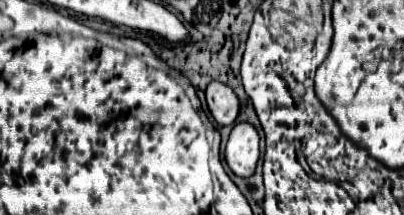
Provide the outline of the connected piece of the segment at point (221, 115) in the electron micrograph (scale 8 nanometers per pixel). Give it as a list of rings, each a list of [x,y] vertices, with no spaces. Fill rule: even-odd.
[[[211,81],[207,87],[207,107],[219,125],[231,125],[239,113],[239,99],[233,89],[221,81]]]

